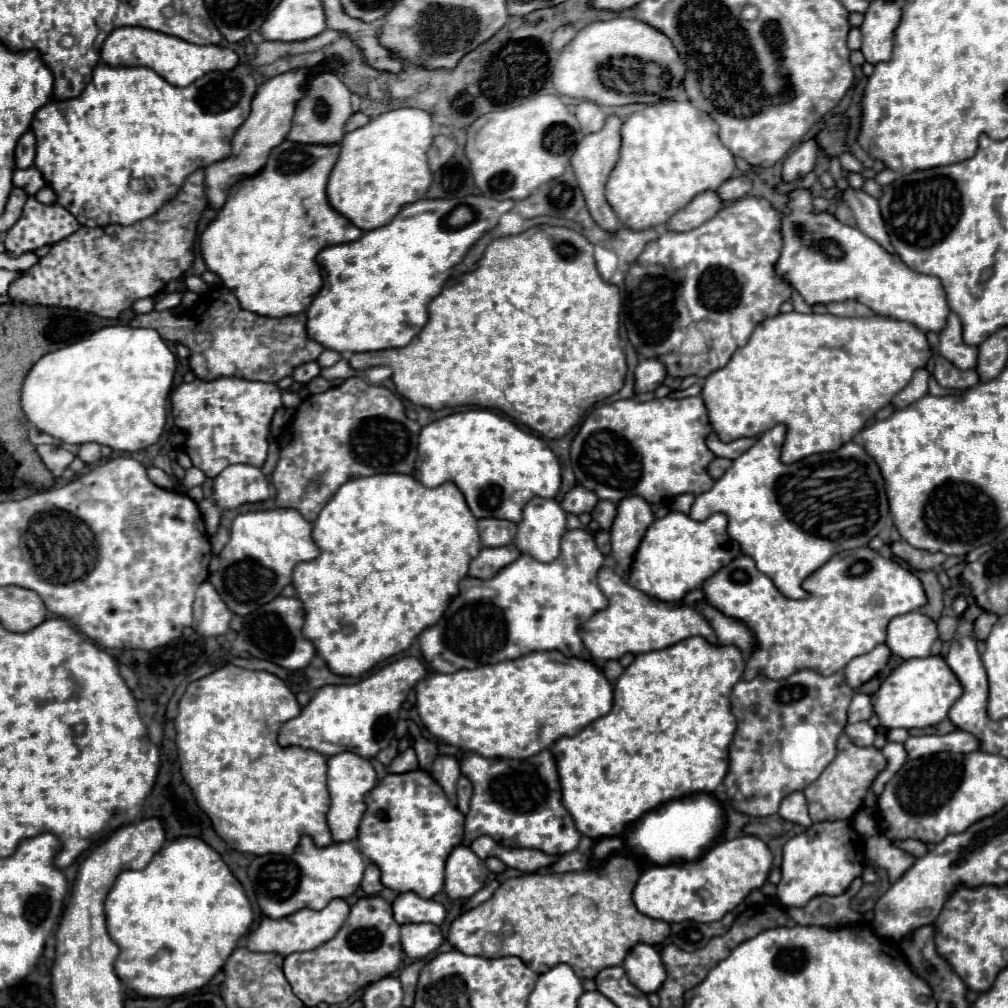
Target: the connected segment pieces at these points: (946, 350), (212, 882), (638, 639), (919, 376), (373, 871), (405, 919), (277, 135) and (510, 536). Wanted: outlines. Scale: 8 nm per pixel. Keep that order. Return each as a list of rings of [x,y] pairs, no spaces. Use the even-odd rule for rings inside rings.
[[[956,313],[948,315],[948,325],[940,331],[940,353],[950,359],[958,369],[974,369],[978,361],[978,347],[962,341],[962,325]]]
[[[180,837],[166,843],[142,871],[122,871],[106,899],[106,927],[120,947],[116,975],[142,997],[178,997],[204,987],[232,955],[254,921],[244,887],[210,845],[198,837]]]
[[[600,567],[598,571],[598,583],[608,599],[608,607],[594,613],[582,627],[580,637],[588,653],[594,661],[604,663],[610,659],[620,659],[626,653],[648,653],[656,649],[666,649],[670,645],[676,645],[678,641],[684,641],[688,637],[700,635],[712,643],[716,643],[716,635],[710,627],[710,623],[692,607],[684,603],[662,603],[646,593],[630,587],[628,579],[620,575],[616,569]]]
[[[918,369],[912,377],[912,381],[892,399],[892,405],[896,409],[902,409],[902,407],[908,407],[910,403],[918,401],[922,395],[928,393],[928,371],[926,369]]]
[[[368,863],[360,887],[366,895],[378,895],[384,889],[384,885],[380,881],[380,871],[378,871],[378,867],[374,867],[374,863]]]
[[[402,893],[392,903],[394,907],[394,919],[404,923],[434,923],[442,925],[446,919],[446,909],[442,903],[434,899],[422,899],[414,893]]]
[[[320,65],[318,69],[296,69],[296,71],[276,75],[260,85],[258,93],[254,95],[252,111],[246,123],[242,123],[242,127],[236,131],[232,139],[230,157],[224,161],[212,163],[204,169],[206,171],[206,181],[204,181],[206,199],[212,209],[220,209],[224,205],[226,195],[230,193],[230,187],[234,187],[234,183],[238,183],[242,177],[256,175],[266,165],[270,151],[278,147],[278,143],[282,143],[290,131],[290,119],[294,117],[294,103],[302,99],[302,85],[306,81],[306,75],[310,75],[310,71],[324,71],[324,69],[326,69],[324,65]]]
[[[488,517],[478,521],[478,531],[480,531],[480,539],[484,547],[504,547],[506,543],[514,541],[516,525],[512,521]]]

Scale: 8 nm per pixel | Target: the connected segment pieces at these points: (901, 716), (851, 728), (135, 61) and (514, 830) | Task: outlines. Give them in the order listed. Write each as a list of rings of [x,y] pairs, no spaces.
[[[932,655],[924,659],[908,659],[898,665],[880,685],[874,695],[874,711],[880,723],[888,729],[904,727],[904,729],[924,729],[930,725],[938,725],[948,717],[950,707],[962,695],[962,685],[958,677],[952,673],[944,657]]]
[[[858,721],[858,723],[846,725],[846,735],[850,737],[852,743],[856,743],[860,747],[870,747],[876,731],[868,725],[868,721]]]
[[[118,27],[102,45],[102,61],[108,67],[150,67],[176,87],[188,87],[210,71],[228,71],[238,65],[238,55],[222,45],[194,45],[184,39],[144,29],[144,27]]]
[[[550,749],[520,761],[486,759],[468,753],[460,761],[460,769],[474,783],[474,809],[468,811],[468,831],[464,831],[462,845],[468,847],[476,837],[488,835],[504,847],[530,847],[548,855],[564,855],[578,847],[582,835],[562,805],[558,769]]]

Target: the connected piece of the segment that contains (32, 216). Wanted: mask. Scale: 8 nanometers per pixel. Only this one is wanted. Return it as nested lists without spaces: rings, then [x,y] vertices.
[[[30,197],[24,205],[24,213],[18,223],[6,235],[6,251],[16,257],[44,245],[58,243],[60,239],[78,231],[78,221],[70,211],[60,205],[42,205]]]

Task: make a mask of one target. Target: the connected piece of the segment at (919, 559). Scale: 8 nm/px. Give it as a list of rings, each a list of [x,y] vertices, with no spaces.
[[[896,541],[890,545],[892,553],[900,559],[904,559],[912,569],[922,569],[922,571],[928,571],[928,569],[936,569],[940,567],[948,557],[944,553],[930,553],[930,551],[922,551],[922,549],[916,549],[912,545],[908,545],[906,541]]]

